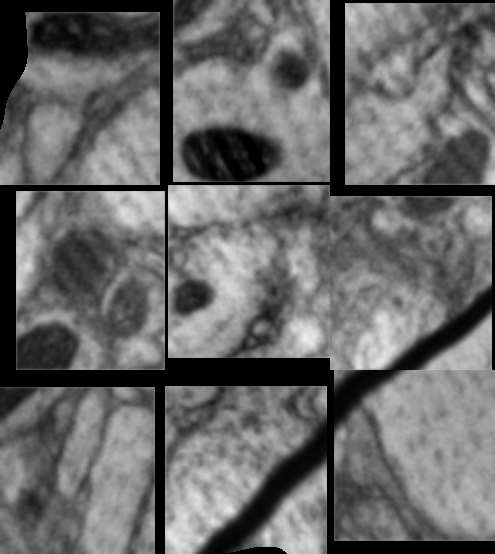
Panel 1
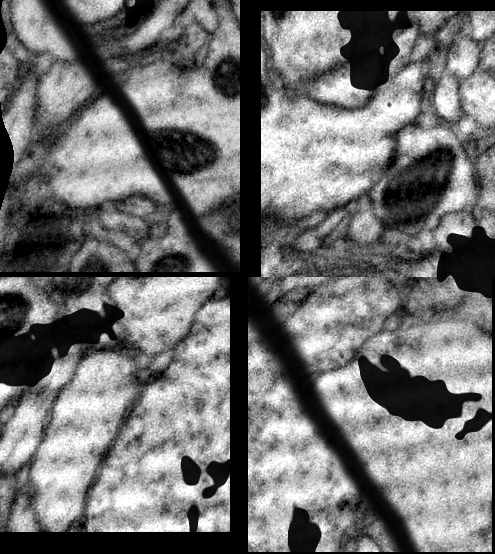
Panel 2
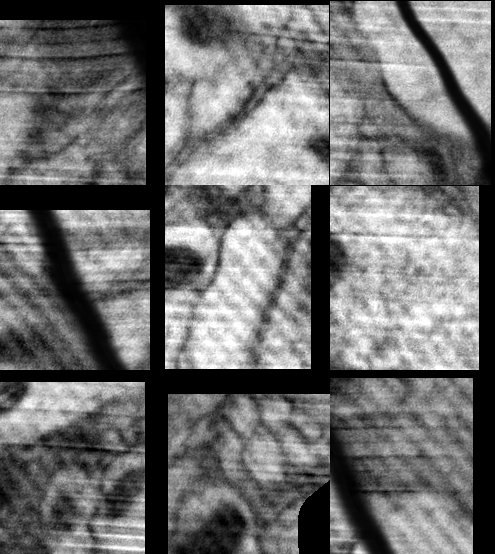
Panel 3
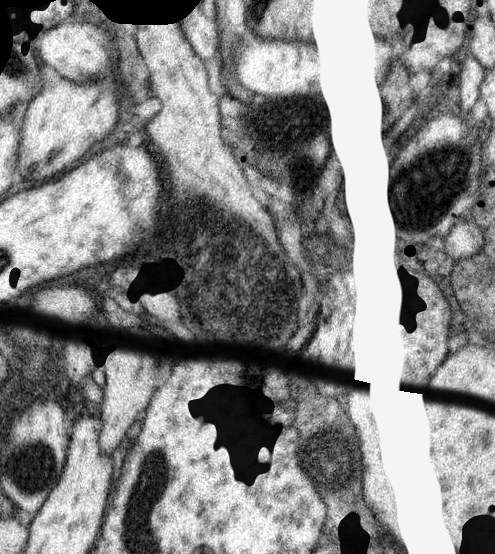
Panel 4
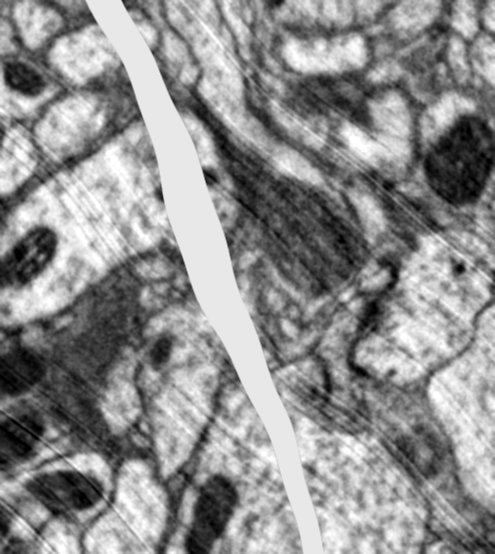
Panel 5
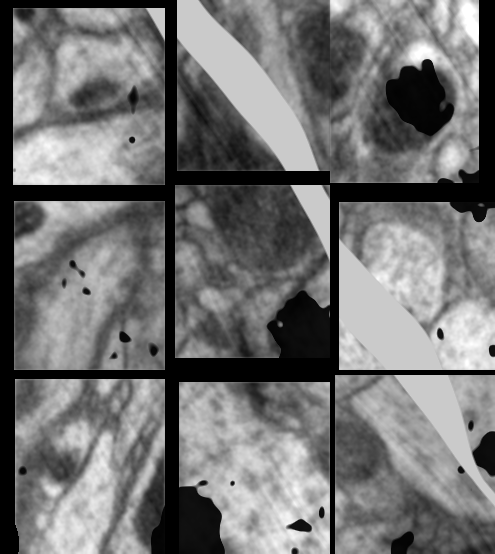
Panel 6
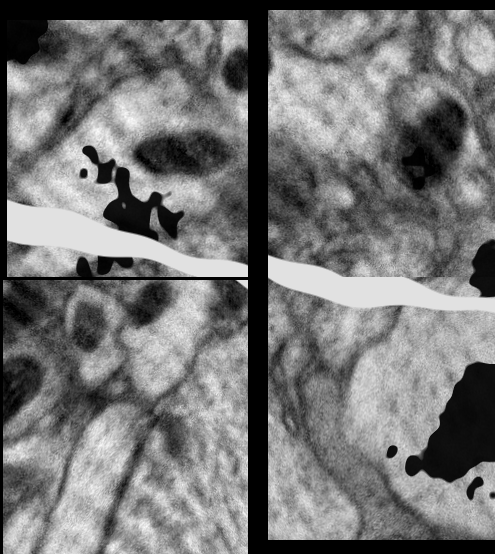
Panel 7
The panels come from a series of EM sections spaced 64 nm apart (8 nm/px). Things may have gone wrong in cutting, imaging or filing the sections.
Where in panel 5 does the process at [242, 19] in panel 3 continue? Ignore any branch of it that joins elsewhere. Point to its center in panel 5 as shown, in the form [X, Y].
[89, 57]

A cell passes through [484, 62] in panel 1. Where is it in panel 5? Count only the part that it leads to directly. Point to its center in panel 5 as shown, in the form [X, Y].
[465, 22]

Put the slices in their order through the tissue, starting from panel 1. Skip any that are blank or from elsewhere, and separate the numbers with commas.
1, 2, 7, 3, 5, 4, 6

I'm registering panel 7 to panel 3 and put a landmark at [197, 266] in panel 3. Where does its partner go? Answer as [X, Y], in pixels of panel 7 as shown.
[43, 487]

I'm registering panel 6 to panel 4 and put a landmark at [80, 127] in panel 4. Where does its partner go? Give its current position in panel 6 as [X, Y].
[114, 77]

